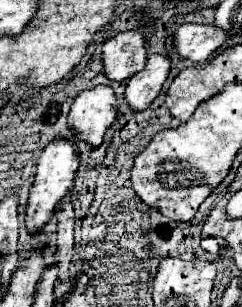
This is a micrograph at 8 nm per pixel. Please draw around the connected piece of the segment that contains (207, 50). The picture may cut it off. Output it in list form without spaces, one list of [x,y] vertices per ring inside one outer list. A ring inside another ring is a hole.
[[[182,24],[174,32],[174,48],[180,58],[192,62],[206,62],[208,56],[226,40],[226,32],[208,24]]]

